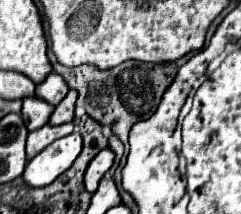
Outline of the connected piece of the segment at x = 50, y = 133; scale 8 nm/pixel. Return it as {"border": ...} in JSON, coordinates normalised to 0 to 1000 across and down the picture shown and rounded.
{"border":[[[286,570],[286,579],[261,579],[261,589],[203,589],[203,579],[187,579],[178,598],[162,598],[162,607],[145,607],[145,617],[120,617],[120,636],[112,636],[112,738],[129,748],[129,738],[154,729],[178,692],[195,692],[212,664],[228,664],[228,654],[295,626],[303,607],[311,607],[311,598],[303,598],[303,579]]]}

